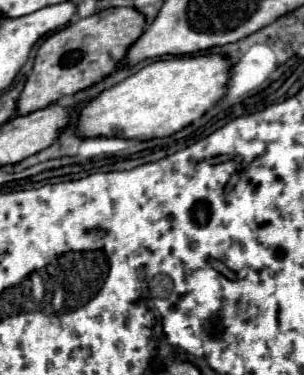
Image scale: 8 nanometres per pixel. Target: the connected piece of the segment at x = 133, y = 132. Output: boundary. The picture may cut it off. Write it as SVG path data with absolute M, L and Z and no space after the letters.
M194 55L156 61L118 85L104 89L86 107L82 107L76 133L82 139L120 137L120 139L160 139L170 137L200 119L226 93L230 61L220 55Z

